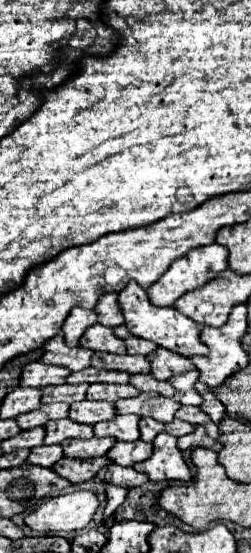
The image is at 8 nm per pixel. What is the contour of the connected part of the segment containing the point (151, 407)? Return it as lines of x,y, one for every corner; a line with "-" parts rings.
141,392
135,398
123,398
115,406
117,414
137,414
141,418
151,416
159,422
173,422
175,412
181,408
181,404
173,398
165,398
155,392

